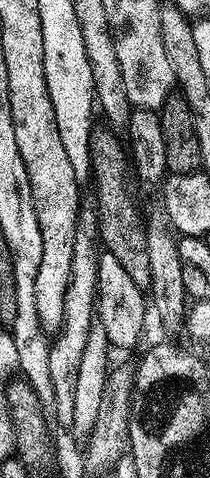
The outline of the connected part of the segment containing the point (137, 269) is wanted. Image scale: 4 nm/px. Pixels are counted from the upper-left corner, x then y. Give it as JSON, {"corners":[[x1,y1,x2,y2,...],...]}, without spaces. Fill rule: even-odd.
{"corners":[[104,122,93,123,90,130,90,177,91,187,96,187,97,222,99,224,99,243,103,251,114,254,116,261,130,274,133,282,147,289,151,282,149,247,147,234,149,225,144,224,144,216,128,189,128,170,130,174,130,156,126,144,119,140,117,129]]}

